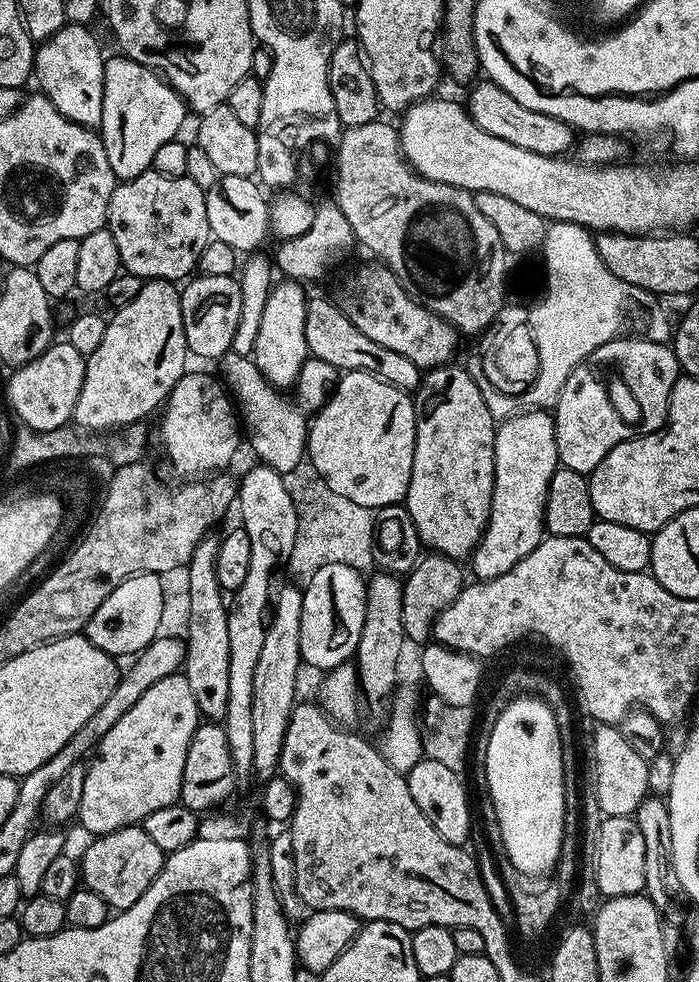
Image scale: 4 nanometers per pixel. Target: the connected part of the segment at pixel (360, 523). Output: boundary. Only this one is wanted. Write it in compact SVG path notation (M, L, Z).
M299 466L287 475L286 486L295 501L301 501L306 493L307 500L299 505L299 520L291 558L287 569L291 570L293 581L304 587L310 579L324 566L340 564L349 565L361 572L369 573L375 567L373 524L375 511L359 506L356 502L335 494L314 476L313 469Z

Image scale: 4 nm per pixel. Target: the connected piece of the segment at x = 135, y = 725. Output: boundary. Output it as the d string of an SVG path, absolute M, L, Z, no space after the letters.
M182 674L162 678L162 682L154 682L114 726L110 726L110 734L102 738L102 742L94 750L92 764L87 765L86 787L82 789L82 806L78 824L93 837L105 836L116 832L119 828L130 828L139 825L154 810L162 810L162 806L170 806L180 799L182 786L182 766L186 766L186 750L190 746L190 738L200 727L202 717L198 710L198 702L194 702L194 693L190 690L190 682Z

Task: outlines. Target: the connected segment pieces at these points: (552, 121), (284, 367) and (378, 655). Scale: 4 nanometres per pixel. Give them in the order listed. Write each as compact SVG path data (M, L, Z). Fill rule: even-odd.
M481 79L473 83L468 90L468 100L466 99L468 115L479 128L486 130L486 134L494 134L494 138L502 138L502 142L510 142L510 146L522 146L522 150L530 150L543 156L560 158L567 153L564 152L567 148L569 151L573 147L574 129L571 126L550 114L530 110L522 106L522 102L514 102L514 98L506 94L506 90L502 90L491 80Z
M281 279L273 283L272 293L266 298L262 313L262 323L258 329L258 339L254 341L251 358L256 361L258 370L277 390L293 387L305 360L310 356L306 342L306 310L308 300L304 296L305 285L293 279Z
M377 571L366 580L366 618L362 622L362 634L356 647L354 667L358 677L358 688L372 704L380 704L393 695L397 687L396 667L400 664L400 655L404 652L406 637L402 630L402 590L399 575Z

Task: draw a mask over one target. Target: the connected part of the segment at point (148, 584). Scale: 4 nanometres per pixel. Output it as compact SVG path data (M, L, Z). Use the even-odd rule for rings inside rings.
M138 572L123 580L110 594L110 598L106 598L106 602L94 610L94 618L90 618L83 635L94 642L98 650L109 652L114 658L135 657L161 631L160 623L164 620L164 584L160 580L163 579L155 572Z

